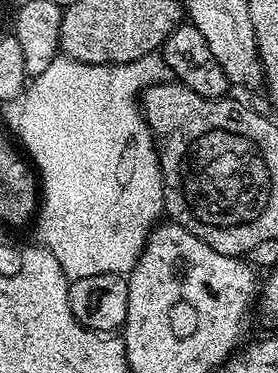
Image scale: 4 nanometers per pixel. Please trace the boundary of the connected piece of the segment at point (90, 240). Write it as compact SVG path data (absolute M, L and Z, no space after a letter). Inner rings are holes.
M61 54L51 62L51 66L47 66L47 70L43 70L43 74L32 77L31 83L23 93L23 99L19 104L21 117L18 118L17 124L21 127L21 140L25 143L26 148L24 151L39 173L39 188L43 193L43 199L39 204L41 236L45 239L42 241L44 247L48 248L51 254L55 254L55 258L61 263L61 269L70 281L91 278L91 274L107 274L108 272L128 274L132 272L147 243L147 233L162 219L165 206L165 187L161 181L161 159L157 157L157 145L153 138L153 132L142 115L139 94L144 93L145 89L152 84L168 81L170 76L169 67L157 54L141 57L137 61L126 64L84 64Z

